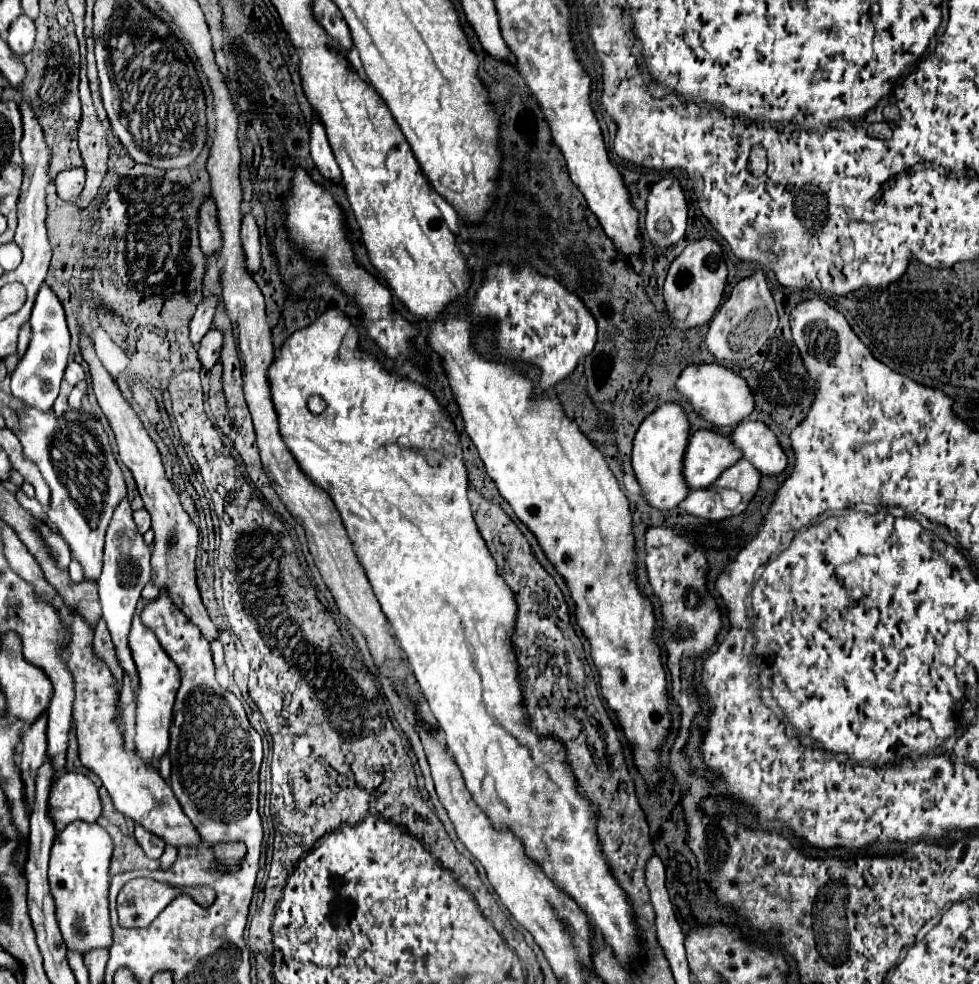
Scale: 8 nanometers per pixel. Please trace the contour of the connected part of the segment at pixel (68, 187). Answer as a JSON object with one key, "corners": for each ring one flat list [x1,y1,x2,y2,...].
{"corners":[[83,167,61,171,61,173,55,177,57,195,59,195,63,201,71,201,75,195,79,195,79,193,83,191,83,185,85,185]]}

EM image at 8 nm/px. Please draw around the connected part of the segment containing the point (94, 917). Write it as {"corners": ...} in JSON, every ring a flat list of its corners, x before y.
{"corners":[[75,821,55,839,49,861,49,885,55,899,57,921,67,947,87,953,97,947,111,947,109,925,109,863,113,841,97,823]]}

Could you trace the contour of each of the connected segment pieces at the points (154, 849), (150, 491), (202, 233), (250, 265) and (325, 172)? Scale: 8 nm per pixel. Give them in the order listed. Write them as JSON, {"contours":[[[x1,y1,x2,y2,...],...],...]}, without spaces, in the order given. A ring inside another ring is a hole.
{"contours":[[[135,823,135,839,141,845,141,849,147,853,147,857,151,859,159,859,163,855,163,839,159,839,157,835,149,833,147,829,143,829,141,825]],[[81,333,81,337,79,337,79,349,81,349,83,359,89,365,91,383,93,383,93,391,97,395,99,407,103,409,103,413,105,413,105,417,107,417,113,433,115,433,115,441,117,441,117,447,119,447,119,457,131,469,133,479,137,483,137,491,139,491,139,495,141,495,141,499,145,503,145,509,149,511,151,521,153,521,153,531,155,531,155,543,153,543,153,555,151,555,153,581,155,581,155,585,159,589,167,589,167,593,175,601,175,605,197,627,201,627,203,637,211,643,211,641,217,639,217,627,209,619,207,609,201,603,201,595,199,595,197,583,195,583,195,557,197,557,197,543,199,543,197,527,191,521,191,517,185,513,185,509,181,507,179,495,175,493,173,485,165,477,165,469,163,469,157,445,147,435,141,419,135,415,131,405,123,399,117,383,113,381,113,377,107,373,107,369,103,367,99,357,95,355,93,343,91,343,91,339,85,333],[173,535,175,535,175,539,173,539],[169,539,173,539,175,543,169,545]],[[207,199,199,209,199,239,201,239,201,249,207,257,217,255,217,251,223,245,217,221,217,207,213,199]],[[249,213,241,223,241,245,245,251,245,269,255,275,261,269,261,243,259,243,259,227,255,217]],[[313,117,313,127,311,127,311,159,315,163,315,167,319,169,319,173,335,183,335,185,341,185,341,171,339,171,339,165,335,163,335,157,331,155,331,147,327,143,327,137,325,137,325,129,323,125,319,123,317,117]]]}

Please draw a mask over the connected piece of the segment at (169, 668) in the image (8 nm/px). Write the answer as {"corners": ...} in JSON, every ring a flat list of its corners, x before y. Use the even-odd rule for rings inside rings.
{"corners":[[133,617,127,641,129,641,129,649,131,649,137,675,139,675,139,691,135,695,137,753,143,757,143,761,147,761,149,765,155,765,161,759,161,755,167,753,167,747,169,747,169,725,173,717,175,693,179,689,179,669,163,651,153,631,147,629,139,617]]}

